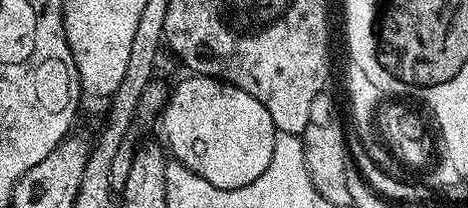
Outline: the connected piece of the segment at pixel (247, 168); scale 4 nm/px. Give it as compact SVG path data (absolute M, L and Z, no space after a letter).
M188 74L185 77L176 89L171 89L162 109L164 136L168 139L167 147L170 152L172 147L171 155L194 174L206 178L206 182L222 190L234 190L254 182L254 178L261 176L266 166L270 166L270 158L274 154L277 131L270 118L270 110L266 110L266 106L262 106L258 98L246 94L246 90L233 84L225 84L223 80L199 74Z

